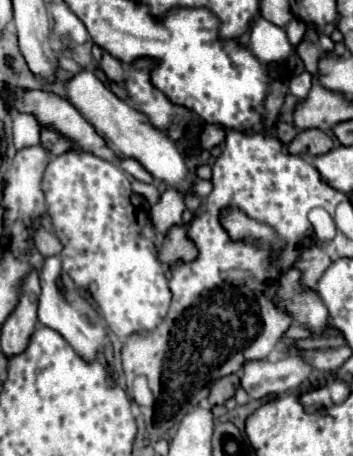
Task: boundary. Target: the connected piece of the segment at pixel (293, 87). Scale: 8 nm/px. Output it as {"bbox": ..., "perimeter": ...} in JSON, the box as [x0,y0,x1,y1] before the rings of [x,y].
{"bbox":[290,72,310,100],"perimeter":[[[302,72],[300,76],[296,76],[290,82],[290,94],[294,94],[298,100],[304,100],[308,96],[308,90],[310,90],[310,74],[308,72]]]}

